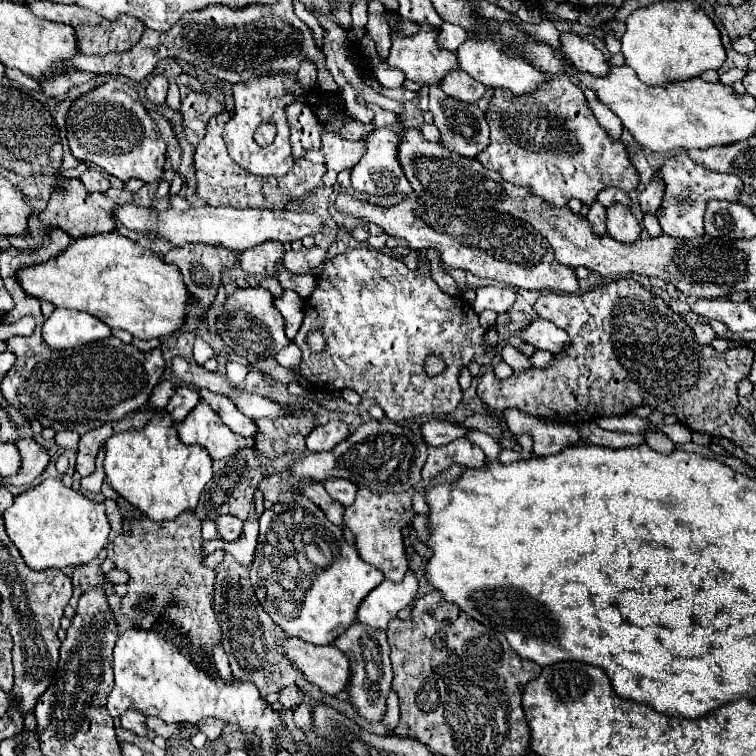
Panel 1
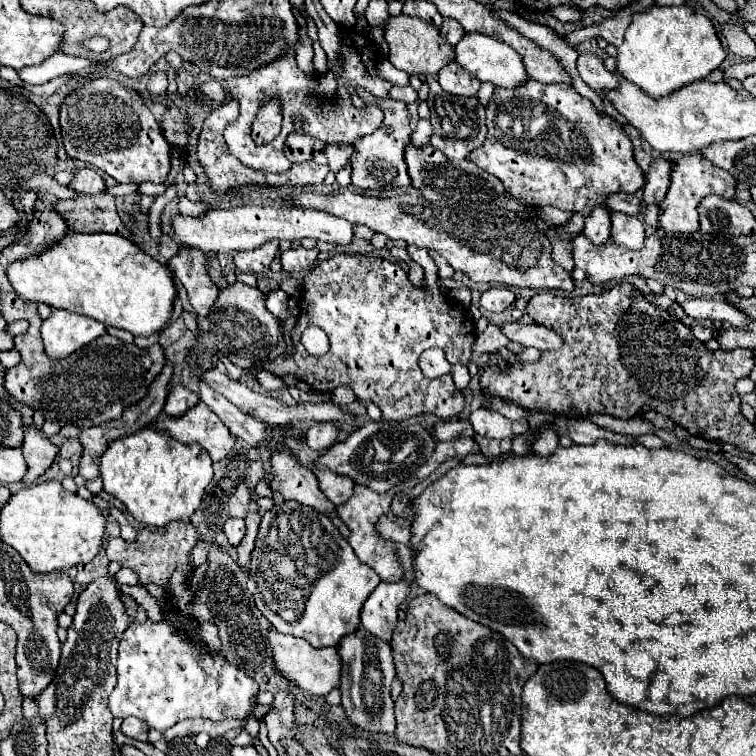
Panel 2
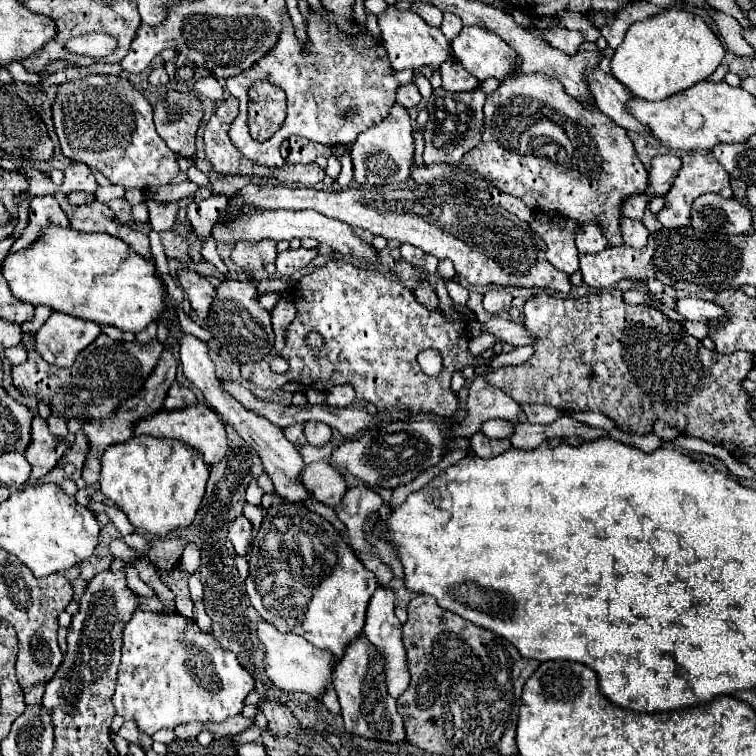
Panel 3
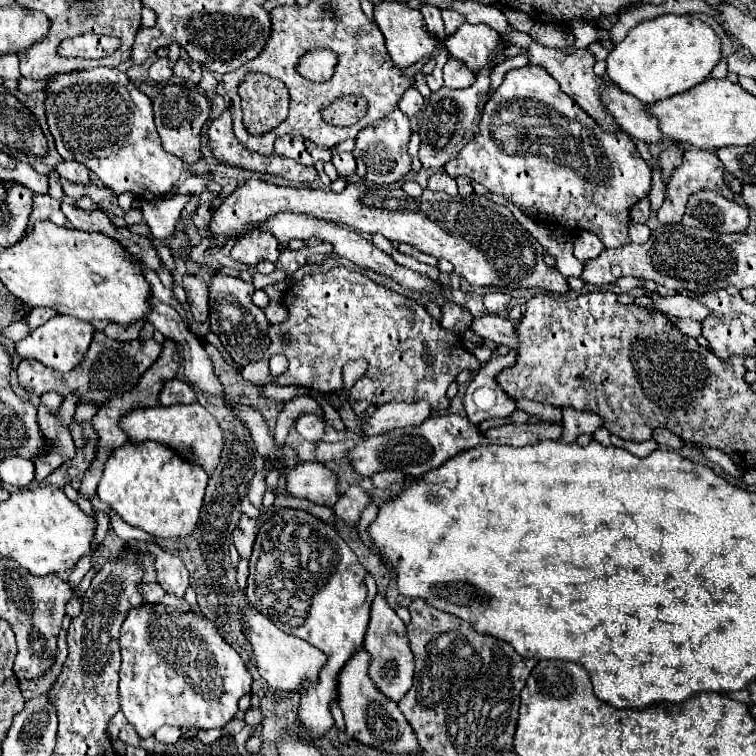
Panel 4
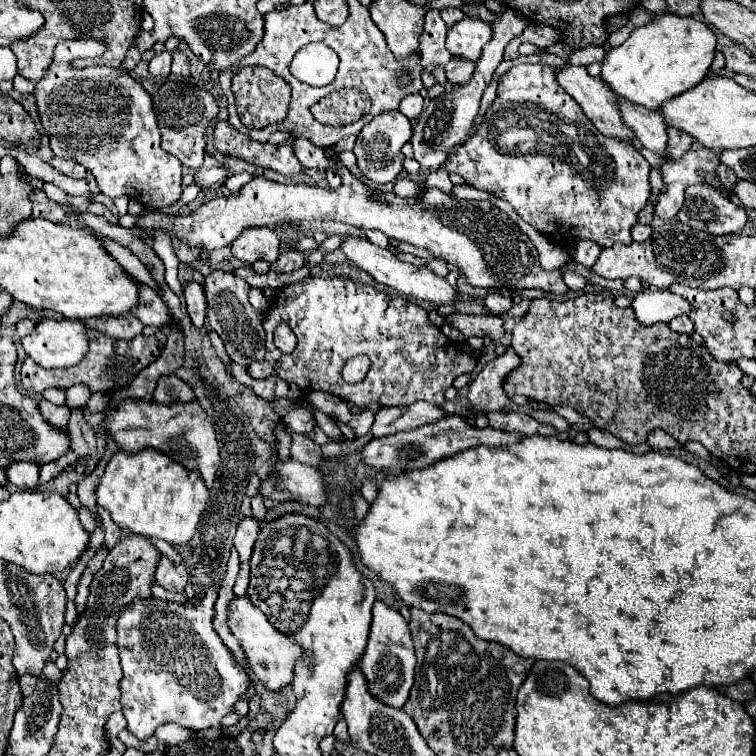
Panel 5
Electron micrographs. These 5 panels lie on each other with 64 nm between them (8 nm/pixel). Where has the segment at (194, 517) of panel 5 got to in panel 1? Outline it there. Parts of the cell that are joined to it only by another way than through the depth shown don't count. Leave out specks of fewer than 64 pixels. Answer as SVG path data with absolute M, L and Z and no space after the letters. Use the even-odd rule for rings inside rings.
M158 410L142 430L112 434L106 440L104 470L106 480L110 480L112 488L124 500L150 520L164 522L174 520L178 514L198 504L202 488L212 478L212 458L208 450L200 446L186 446L178 438L172 416L168 416L166 410Z

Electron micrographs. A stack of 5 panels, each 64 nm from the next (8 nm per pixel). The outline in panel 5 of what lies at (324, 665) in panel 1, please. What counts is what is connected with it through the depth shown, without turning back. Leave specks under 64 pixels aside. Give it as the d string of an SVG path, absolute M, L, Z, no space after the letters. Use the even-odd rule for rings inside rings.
M234 598L230 602L230 630L244 648L254 674L268 690L282 690L284 686L292 684L294 666L306 654L304 648L300 648L300 644L296 644L296 640L288 634L276 630L270 620L256 606L252 606L248 598Z

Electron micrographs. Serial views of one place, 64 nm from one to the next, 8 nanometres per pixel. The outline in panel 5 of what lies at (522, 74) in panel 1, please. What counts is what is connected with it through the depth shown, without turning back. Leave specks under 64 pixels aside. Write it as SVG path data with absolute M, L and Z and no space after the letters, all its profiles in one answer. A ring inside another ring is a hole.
M466 16L452 30L448 30L446 48L450 50L452 56L460 56L470 62L476 62L480 60L482 48L484 44L488 44L488 40L492 40L490 24Z

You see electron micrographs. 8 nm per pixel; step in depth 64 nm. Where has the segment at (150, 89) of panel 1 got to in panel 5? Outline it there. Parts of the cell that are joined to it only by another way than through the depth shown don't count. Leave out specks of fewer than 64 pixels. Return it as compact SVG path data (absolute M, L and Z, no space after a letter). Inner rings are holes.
M168 52L156 54L156 56L150 60L150 74L152 74L152 76L168 78L168 76L170 76L170 64L172 64L172 56L170 56Z

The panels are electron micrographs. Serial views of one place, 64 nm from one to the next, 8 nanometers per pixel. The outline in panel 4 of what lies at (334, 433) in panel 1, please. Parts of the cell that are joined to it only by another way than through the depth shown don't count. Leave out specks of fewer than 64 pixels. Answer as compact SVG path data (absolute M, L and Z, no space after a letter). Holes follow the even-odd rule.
M304 414L296 420L296 430L302 434L302 438L310 442L320 442L326 434L326 422L316 414Z

